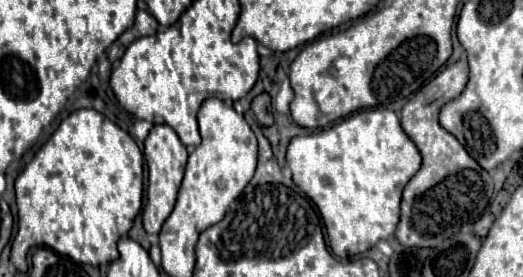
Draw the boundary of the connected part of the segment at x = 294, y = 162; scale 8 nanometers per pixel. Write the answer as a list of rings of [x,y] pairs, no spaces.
[[[387,108],[355,112],[339,124],[305,136],[295,136],[287,146],[287,166],[293,172],[293,182],[317,204],[327,228],[329,246],[339,258],[367,252],[379,240],[385,240],[395,234],[399,222],[401,192],[407,180],[419,170],[419,164],[419,150],[403,132],[395,112]]]

